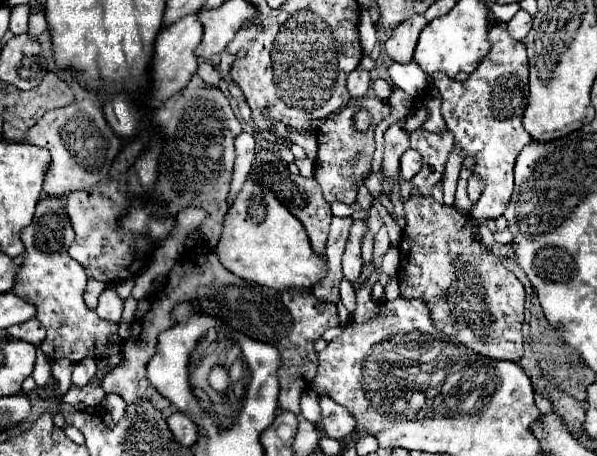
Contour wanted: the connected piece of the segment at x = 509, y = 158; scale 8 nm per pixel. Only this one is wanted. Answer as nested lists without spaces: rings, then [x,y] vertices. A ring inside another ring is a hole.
[[[497,23],[489,29],[489,39],[493,43],[489,55],[475,73],[471,73],[465,81],[455,81],[443,73],[433,73],[433,87],[441,95],[441,115],[447,127],[455,135],[455,145],[463,147],[467,157],[477,159],[475,173],[485,181],[485,191],[481,199],[473,205],[473,237],[481,241],[479,227],[483,221],[497,219],[505,213],[511,195],[513,195],[513,165],[517,153],[531,141],[529,133],[525,133],[521,125],[521,109],[527,105],[527,53],[525,45],[513,41],[507,33],[505,23]],[[505,111],[509,115],[505,115]]]

